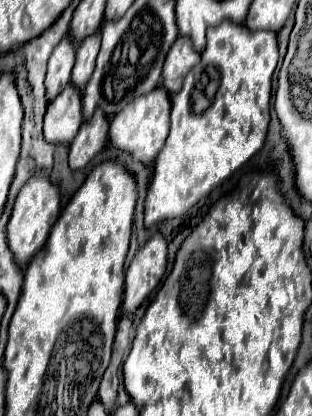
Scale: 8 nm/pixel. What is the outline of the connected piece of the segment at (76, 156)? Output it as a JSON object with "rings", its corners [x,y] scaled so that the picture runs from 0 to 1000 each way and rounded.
{"rings":[[[308,260],[301,279],[256,303],[256,317],[224,346],[224,409],[256,409],[269,404],[333,351],[346,337],[346,288],[327,274],[327,264]]]}

